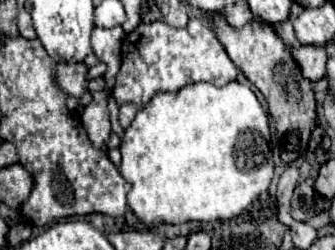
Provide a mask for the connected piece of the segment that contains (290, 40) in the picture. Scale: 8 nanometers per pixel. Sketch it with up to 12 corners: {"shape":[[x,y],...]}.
{"shape":[[291,19],[271,25],[285,45],[297,45]]}

